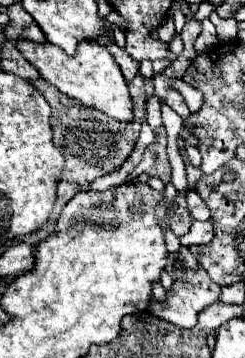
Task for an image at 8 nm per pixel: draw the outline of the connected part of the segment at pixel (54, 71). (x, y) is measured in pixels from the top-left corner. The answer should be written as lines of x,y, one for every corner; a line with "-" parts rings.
24,37
16,39
16,47
38,69
42,79
46,79
48,83
58,87
64,95
78,99
86,107
100,109
102,113
106,113
118,121
126,123
132,119
132,101
130,101
128,85
116,65
116,61
112,61
112,55
108,53
108,49
104,45
100,45
98,41
80,41
80,45
76,47
76,55
66,55
60,47
56,47
48,41
34,43

